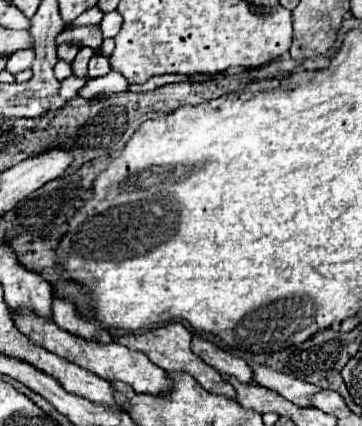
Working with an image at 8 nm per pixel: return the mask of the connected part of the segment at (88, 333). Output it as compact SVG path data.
M54 298L52 310L54 310L54 322L62 330L66 330L66 332L70 332L74 336L80 336L84 340L90 340L90 342L100 342L100 344L110 344L112 342L112 336L104 328L100 328L100 326L96 326L96 324L92 324L88 320L82 320L76 314L76 310L74 310L74 306L70 302Z

